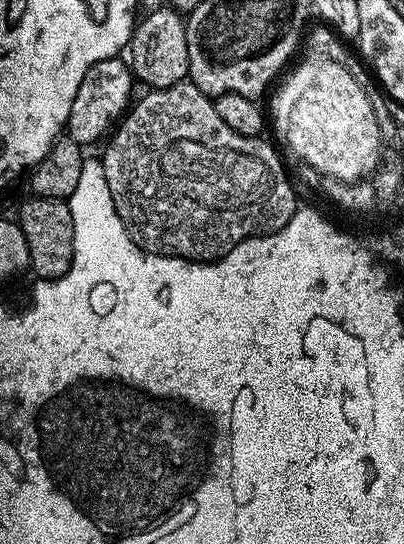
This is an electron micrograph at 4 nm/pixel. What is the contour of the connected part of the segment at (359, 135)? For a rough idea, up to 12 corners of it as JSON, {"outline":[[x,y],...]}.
{"outline":[[315,65],[273,93],[272,124],[322,176],[377,159],[363,92]]}

